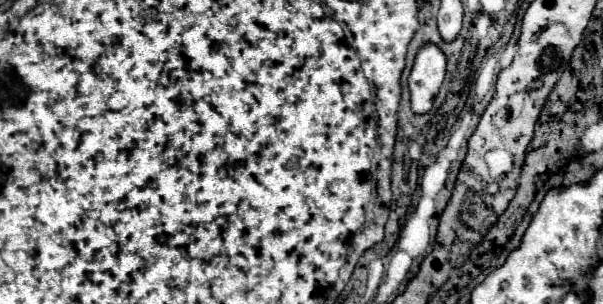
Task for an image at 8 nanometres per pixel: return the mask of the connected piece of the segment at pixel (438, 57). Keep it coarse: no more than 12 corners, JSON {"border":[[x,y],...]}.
{"border":[[428,43],[420,49],[408,87],[412,111],[432,109],[444,81],[446,57]]}

